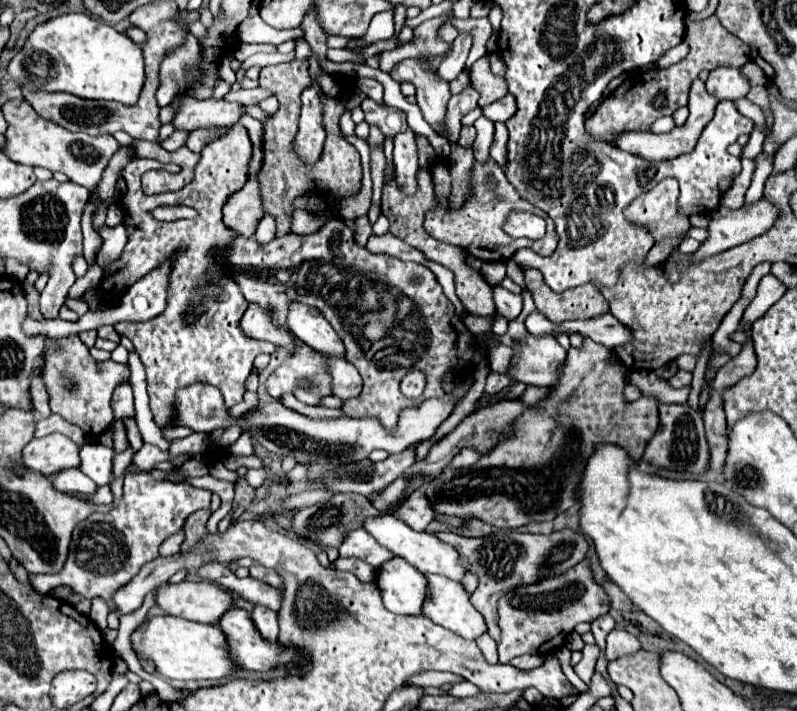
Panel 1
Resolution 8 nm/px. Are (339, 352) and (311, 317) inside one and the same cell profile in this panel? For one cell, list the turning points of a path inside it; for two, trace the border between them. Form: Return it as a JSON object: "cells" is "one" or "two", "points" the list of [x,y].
{"cells":"one","points":[[317,336]]}

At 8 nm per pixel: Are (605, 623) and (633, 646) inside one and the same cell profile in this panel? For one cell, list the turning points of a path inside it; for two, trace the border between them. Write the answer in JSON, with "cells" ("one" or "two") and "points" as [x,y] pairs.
{"cells":"two","points":[[604,651],[604,649],[606,649],[606,637],[614,629],[616,629]]}

